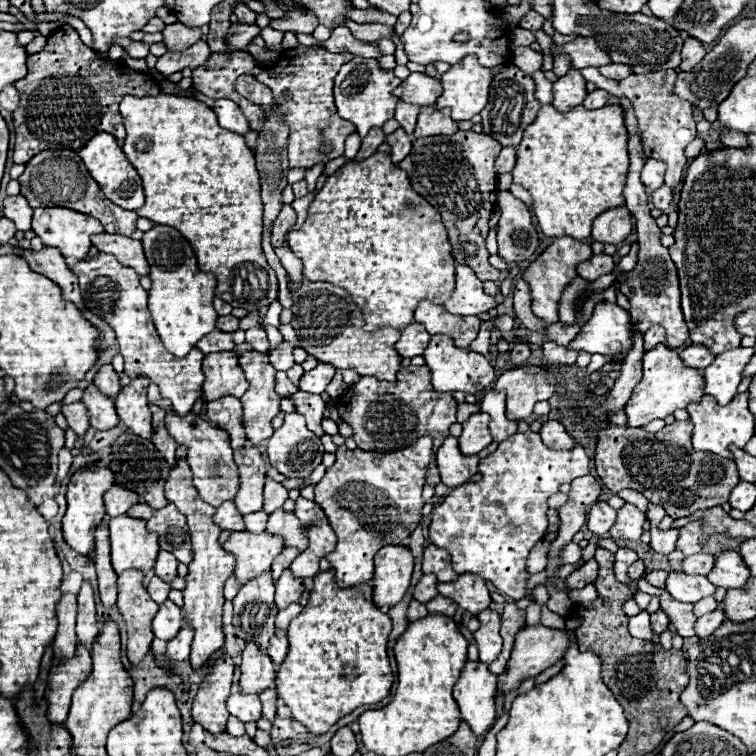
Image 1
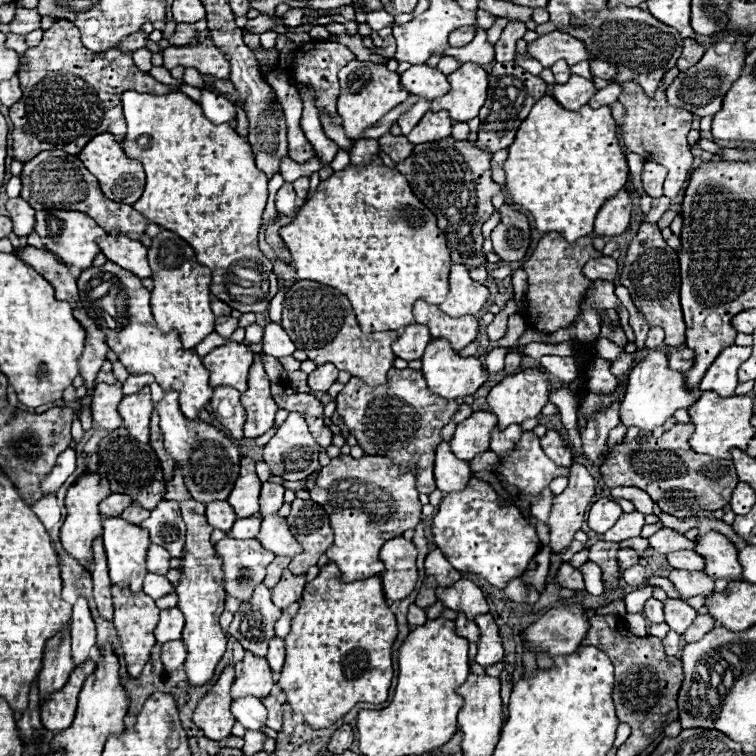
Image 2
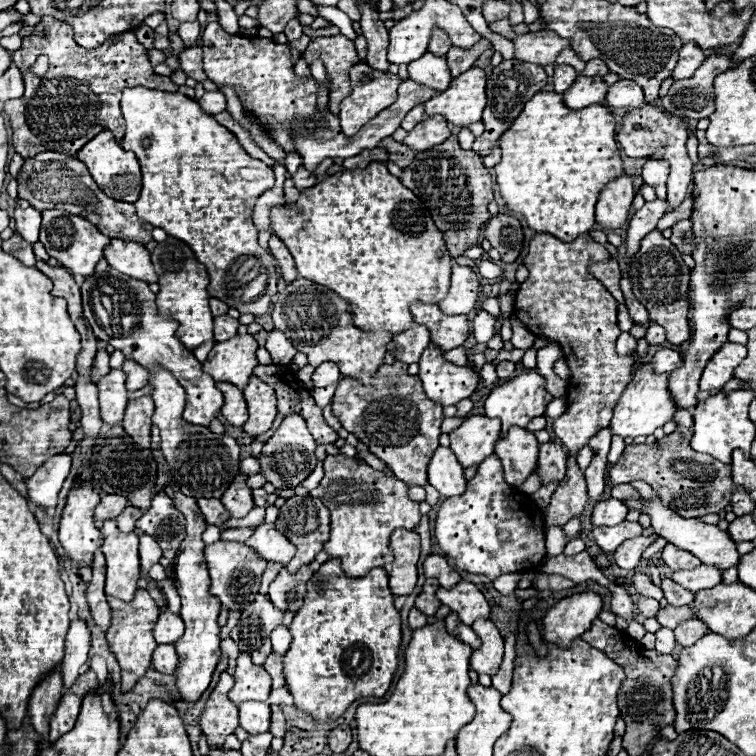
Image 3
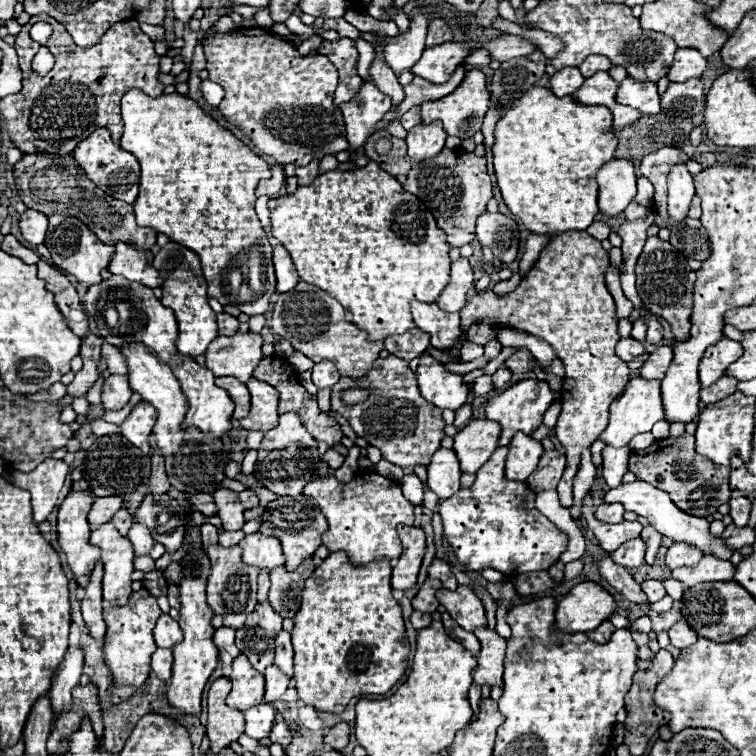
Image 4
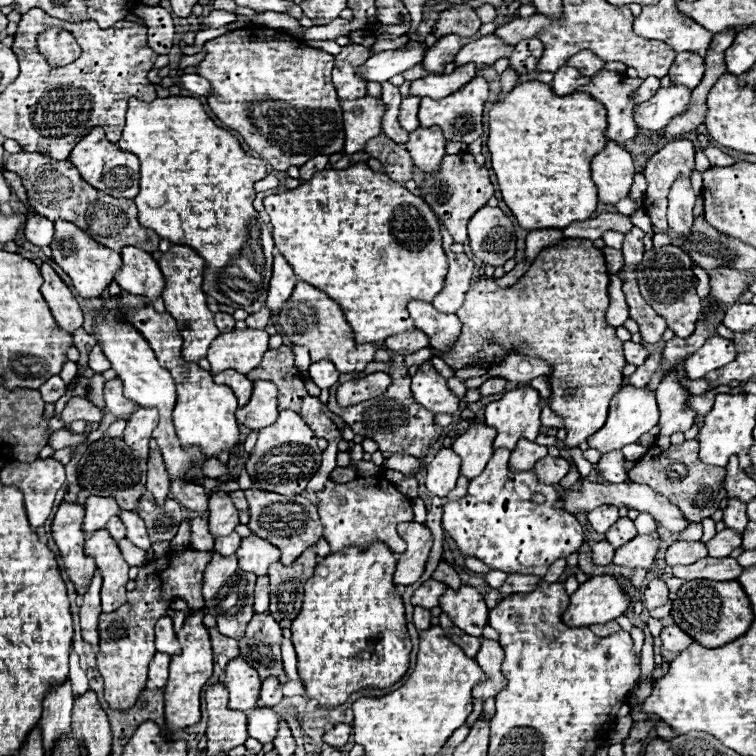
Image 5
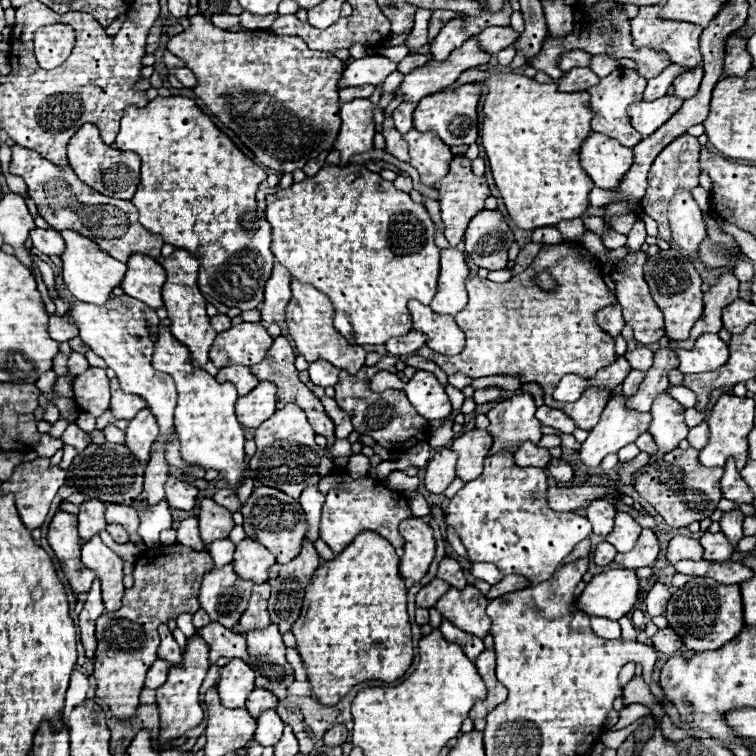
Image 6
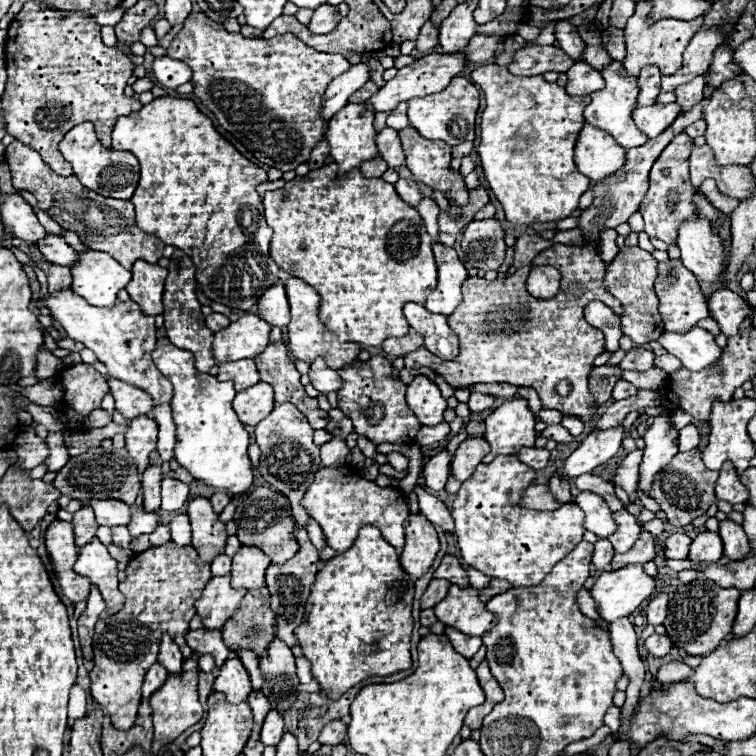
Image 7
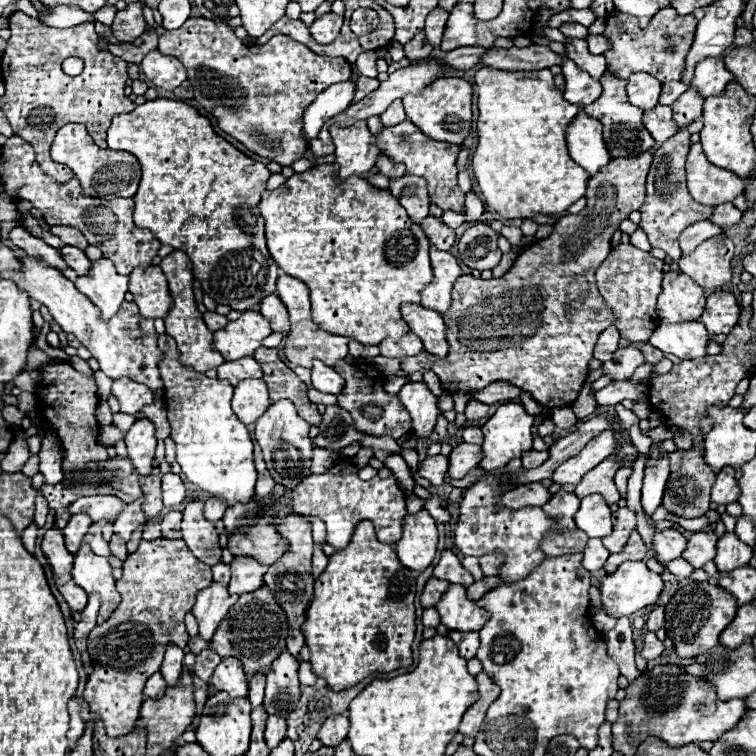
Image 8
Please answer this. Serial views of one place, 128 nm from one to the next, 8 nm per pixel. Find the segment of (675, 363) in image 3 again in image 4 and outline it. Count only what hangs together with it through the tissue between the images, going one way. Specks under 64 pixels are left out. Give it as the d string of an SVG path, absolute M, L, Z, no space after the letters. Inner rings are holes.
M660 346L658 350L654 350L648 360L644 362L644 366L640 368L640 376L646 378L646 380L662 380L670 362L674 360L674 354L672 354L672 348L670 346Z

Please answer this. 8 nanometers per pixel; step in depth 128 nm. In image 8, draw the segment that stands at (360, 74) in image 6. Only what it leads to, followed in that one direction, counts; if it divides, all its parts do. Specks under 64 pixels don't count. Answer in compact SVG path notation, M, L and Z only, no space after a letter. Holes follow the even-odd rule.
M354 78L350 82L340 82L326 88L304 112L304 130L306 138L312 140L320 128L334 116L342 114L354 98Z

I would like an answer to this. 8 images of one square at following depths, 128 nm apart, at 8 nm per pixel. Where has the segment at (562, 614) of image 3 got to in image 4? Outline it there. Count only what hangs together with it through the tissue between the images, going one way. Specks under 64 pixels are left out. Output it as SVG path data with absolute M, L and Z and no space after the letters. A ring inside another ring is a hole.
M596 582L574 586L556 606L556 632L590 632L608 620L616 610L614 598Z

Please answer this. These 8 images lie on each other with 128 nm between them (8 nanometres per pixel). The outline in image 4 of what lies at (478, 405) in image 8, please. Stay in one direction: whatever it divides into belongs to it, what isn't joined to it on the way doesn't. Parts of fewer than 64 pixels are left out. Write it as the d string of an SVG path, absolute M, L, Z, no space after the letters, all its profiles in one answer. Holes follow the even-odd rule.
M500 366L500 368L492 374L494 388L496 388L496 390L502 390L502 388L504 388L504 384L510 380L510 376L512 376L512 372L510 372L506 366Z

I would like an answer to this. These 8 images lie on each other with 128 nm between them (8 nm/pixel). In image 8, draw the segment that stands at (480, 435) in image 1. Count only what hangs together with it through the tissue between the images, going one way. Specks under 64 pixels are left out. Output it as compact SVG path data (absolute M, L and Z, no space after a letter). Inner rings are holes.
M464 442L464 444L460 444L458 448L452 450L448 472L450 472L452 478L460 480L460 478L464 478L470 470L478 468L478 462L480 462L482 458L484 458L484 454L482 454L482 448L480 448L478 444L466 444L466 442Z

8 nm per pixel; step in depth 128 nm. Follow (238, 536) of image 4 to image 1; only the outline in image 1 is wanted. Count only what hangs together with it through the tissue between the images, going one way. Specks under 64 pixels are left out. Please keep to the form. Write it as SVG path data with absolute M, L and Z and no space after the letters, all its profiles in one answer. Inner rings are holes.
M260 510L258 514L246 514L244 516L244 524L246 524L246 530L248 532L264 532L266 530L266 522L268 522L268 514L264 510Z

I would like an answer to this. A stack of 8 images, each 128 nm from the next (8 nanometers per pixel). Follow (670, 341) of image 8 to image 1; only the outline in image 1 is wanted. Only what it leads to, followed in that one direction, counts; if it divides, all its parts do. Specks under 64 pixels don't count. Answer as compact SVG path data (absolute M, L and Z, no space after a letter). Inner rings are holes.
M734 348L724 354L718 354L714 362L704 368L704 392L714 396L720 406L726 406L738 392L738 384L742 380L742 370L746 362L754 356L754 348Z

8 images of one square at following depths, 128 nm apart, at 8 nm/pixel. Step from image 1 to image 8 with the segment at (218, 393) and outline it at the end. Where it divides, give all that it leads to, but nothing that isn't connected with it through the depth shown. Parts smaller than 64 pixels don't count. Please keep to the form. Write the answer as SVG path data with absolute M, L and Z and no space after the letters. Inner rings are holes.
M248 310L238 320L228 322L226 328L214 332L214 346L224 360L238 360L252 356L268 334L272 334L270 322L260 312Z

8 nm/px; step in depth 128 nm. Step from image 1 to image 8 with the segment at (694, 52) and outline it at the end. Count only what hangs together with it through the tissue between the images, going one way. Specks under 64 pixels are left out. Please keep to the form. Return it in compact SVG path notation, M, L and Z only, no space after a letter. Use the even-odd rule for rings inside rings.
M688 86L688 90L672 104L674 106L674 122L680 128L684 128L686 124L698 120L702 116L702 102L704 102L704 98L698 94L698 90Z

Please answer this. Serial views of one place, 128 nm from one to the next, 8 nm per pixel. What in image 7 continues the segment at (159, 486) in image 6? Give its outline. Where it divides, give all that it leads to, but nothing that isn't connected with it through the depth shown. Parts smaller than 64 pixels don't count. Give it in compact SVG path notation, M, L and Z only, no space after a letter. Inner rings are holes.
M154 450L150 458L150 466L142 474L142 492L144 492L144 508L148 512L154 512L160 508L160 482L162 482L162 460L158 450Z

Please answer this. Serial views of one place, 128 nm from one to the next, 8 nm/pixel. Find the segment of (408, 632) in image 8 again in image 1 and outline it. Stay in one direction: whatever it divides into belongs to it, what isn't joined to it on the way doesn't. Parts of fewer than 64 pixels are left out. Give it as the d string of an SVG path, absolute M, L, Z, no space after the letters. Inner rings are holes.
M322 572L314 578L314 588L310 600L304 606L302 614L294 618L288 626L288 654L276 674L276 692L278 698L292 710L292 718L302 722L310 734L324 734L340 718L350 714L362 704L376 704L390 694L392 688L392 670L388 662L388 634L392 630L392 620L388 614L382 614L372 602L372 586L352 586L342 590L334 582L334 572Z

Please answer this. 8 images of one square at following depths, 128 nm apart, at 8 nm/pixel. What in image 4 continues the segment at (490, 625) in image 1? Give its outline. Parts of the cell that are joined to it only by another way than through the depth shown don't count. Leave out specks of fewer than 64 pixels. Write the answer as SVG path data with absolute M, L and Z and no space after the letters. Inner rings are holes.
M482 628L474 630L478 636L482 650L478 652L478 666L472 670L472 678L478 686L490 684L490 686L502 686L502 662L506 654L506 640L496 634L496 630Z

